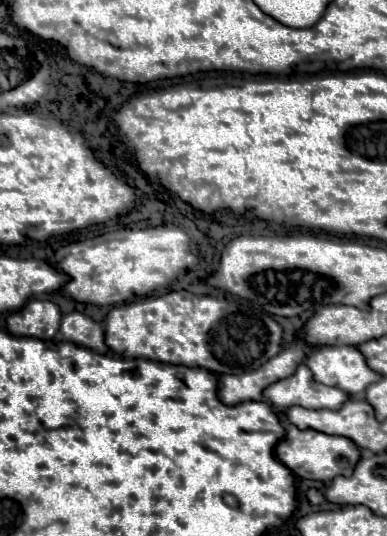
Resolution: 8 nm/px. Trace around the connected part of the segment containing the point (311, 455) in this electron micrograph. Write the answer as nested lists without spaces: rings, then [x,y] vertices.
[[[292,424],[286,426],[286,434],[276,444],[274,454],[284,466],[288,466],[294,472],[294,476],[308,478],[308,480],[320,480],[324,484],[336,476],[352,474],[352,470],[360,458],[360,450],[350,440],[346,440],[342,436],[328,436],[328,434],[314,432],[314,430],[298,430]]]

